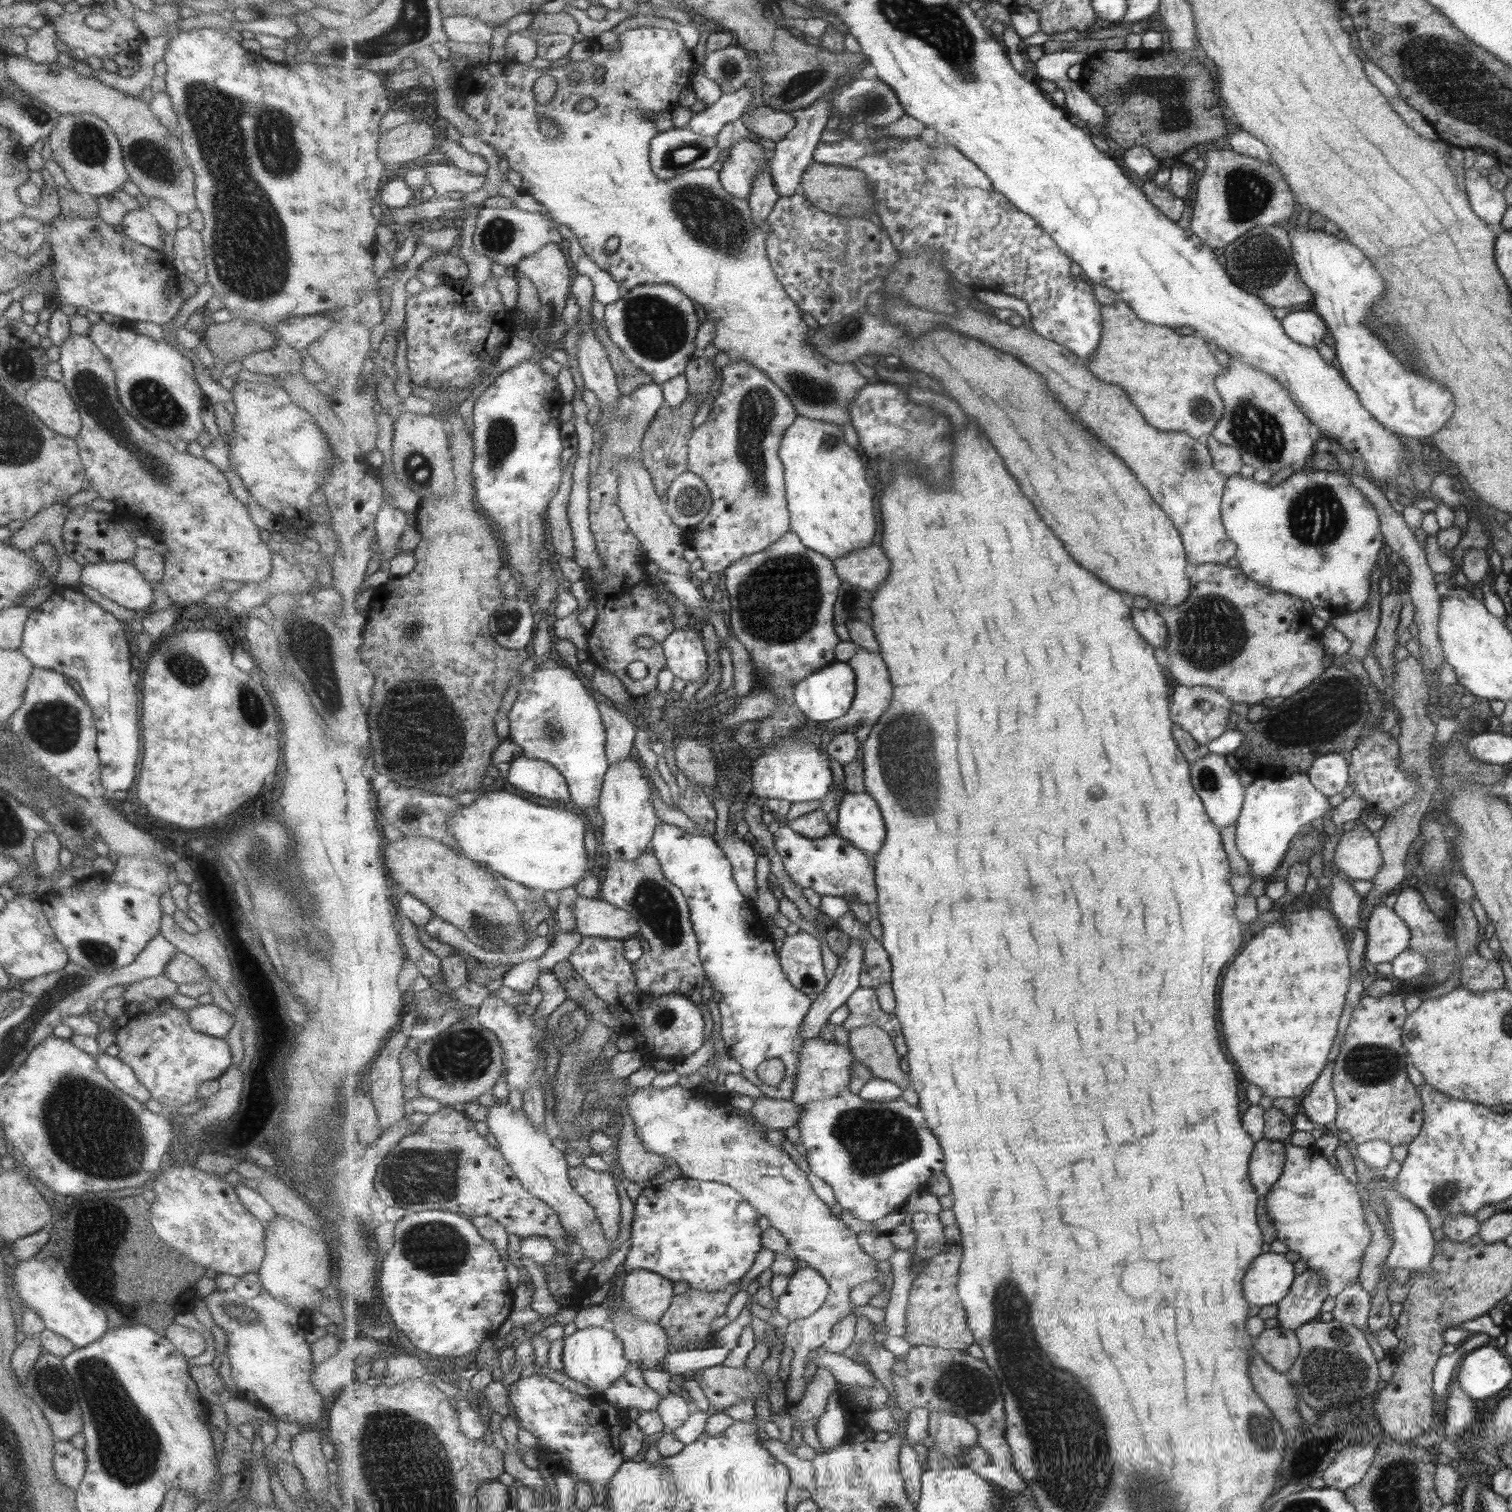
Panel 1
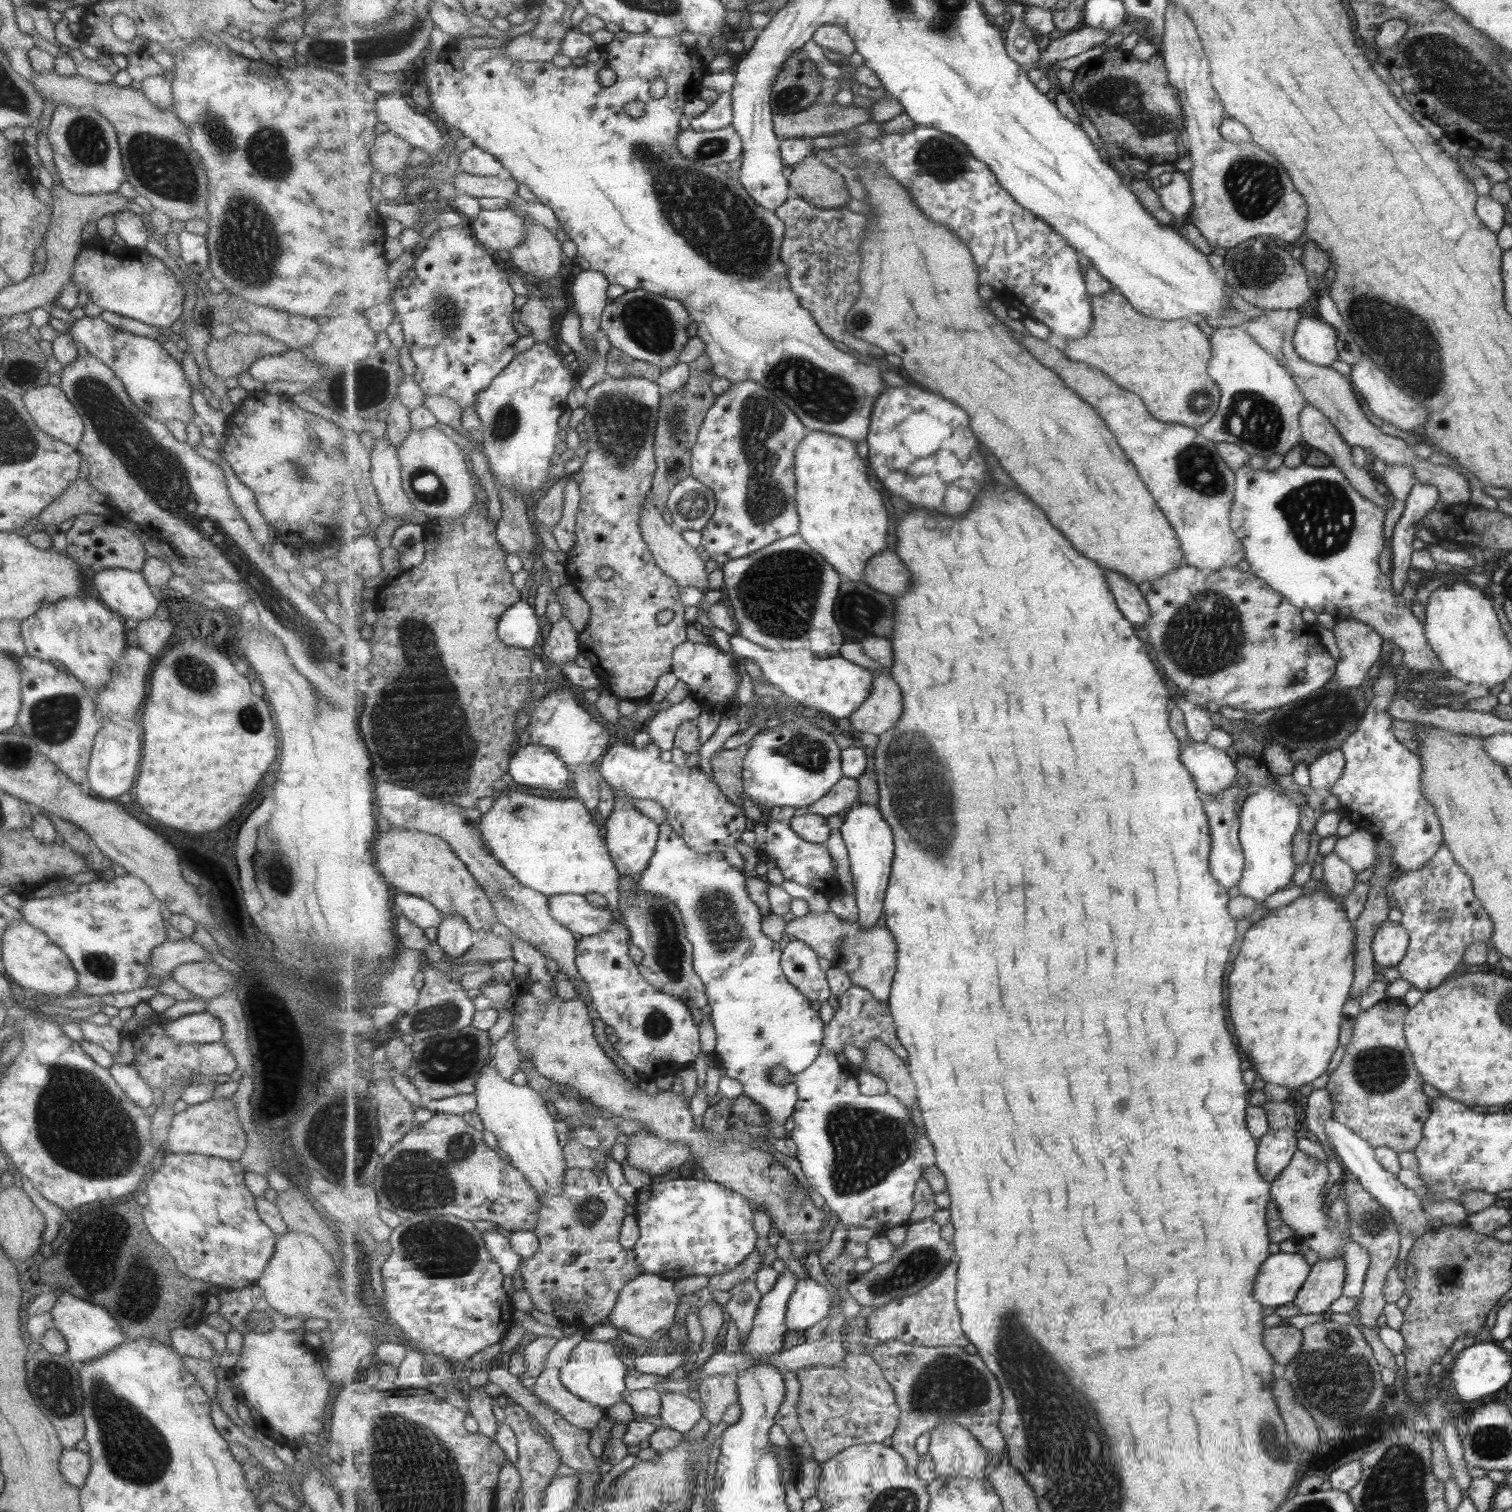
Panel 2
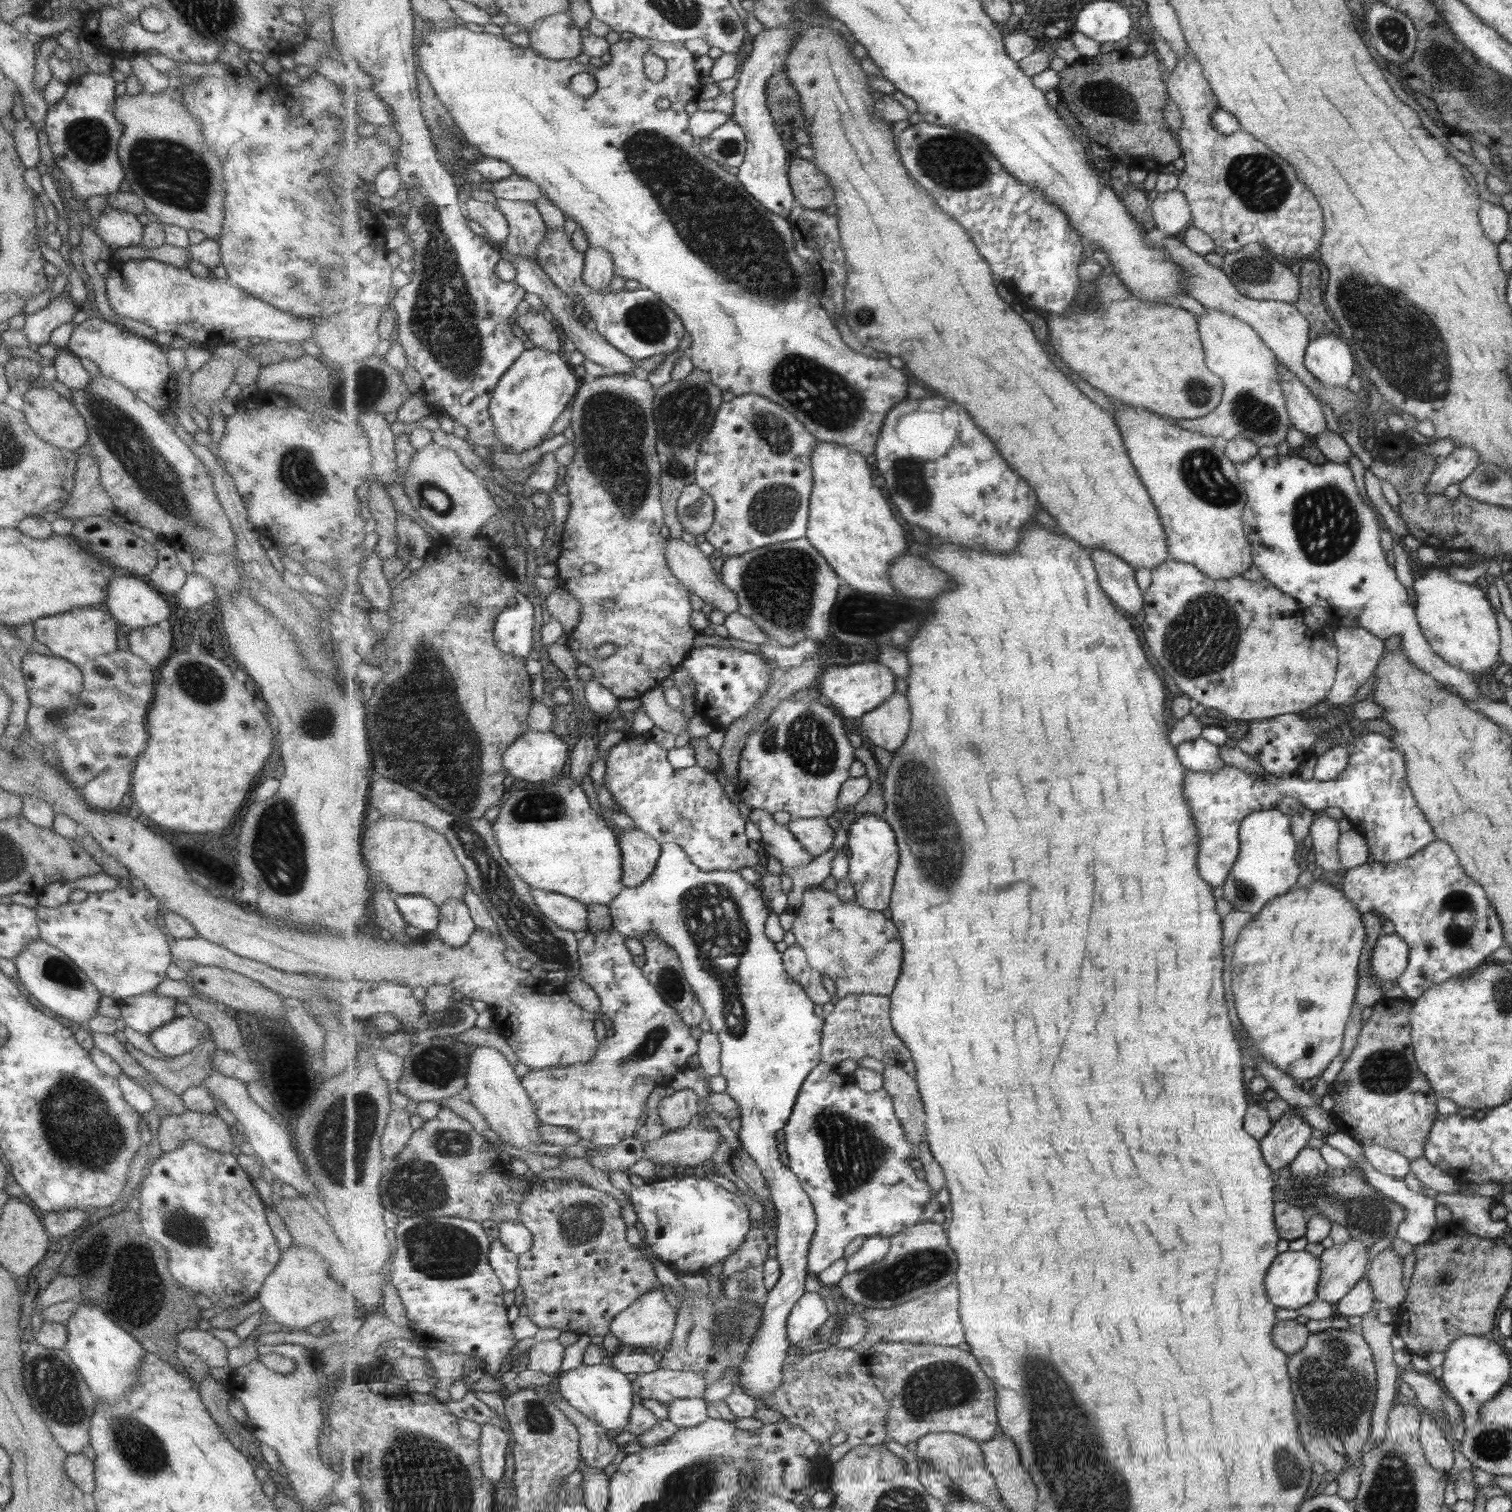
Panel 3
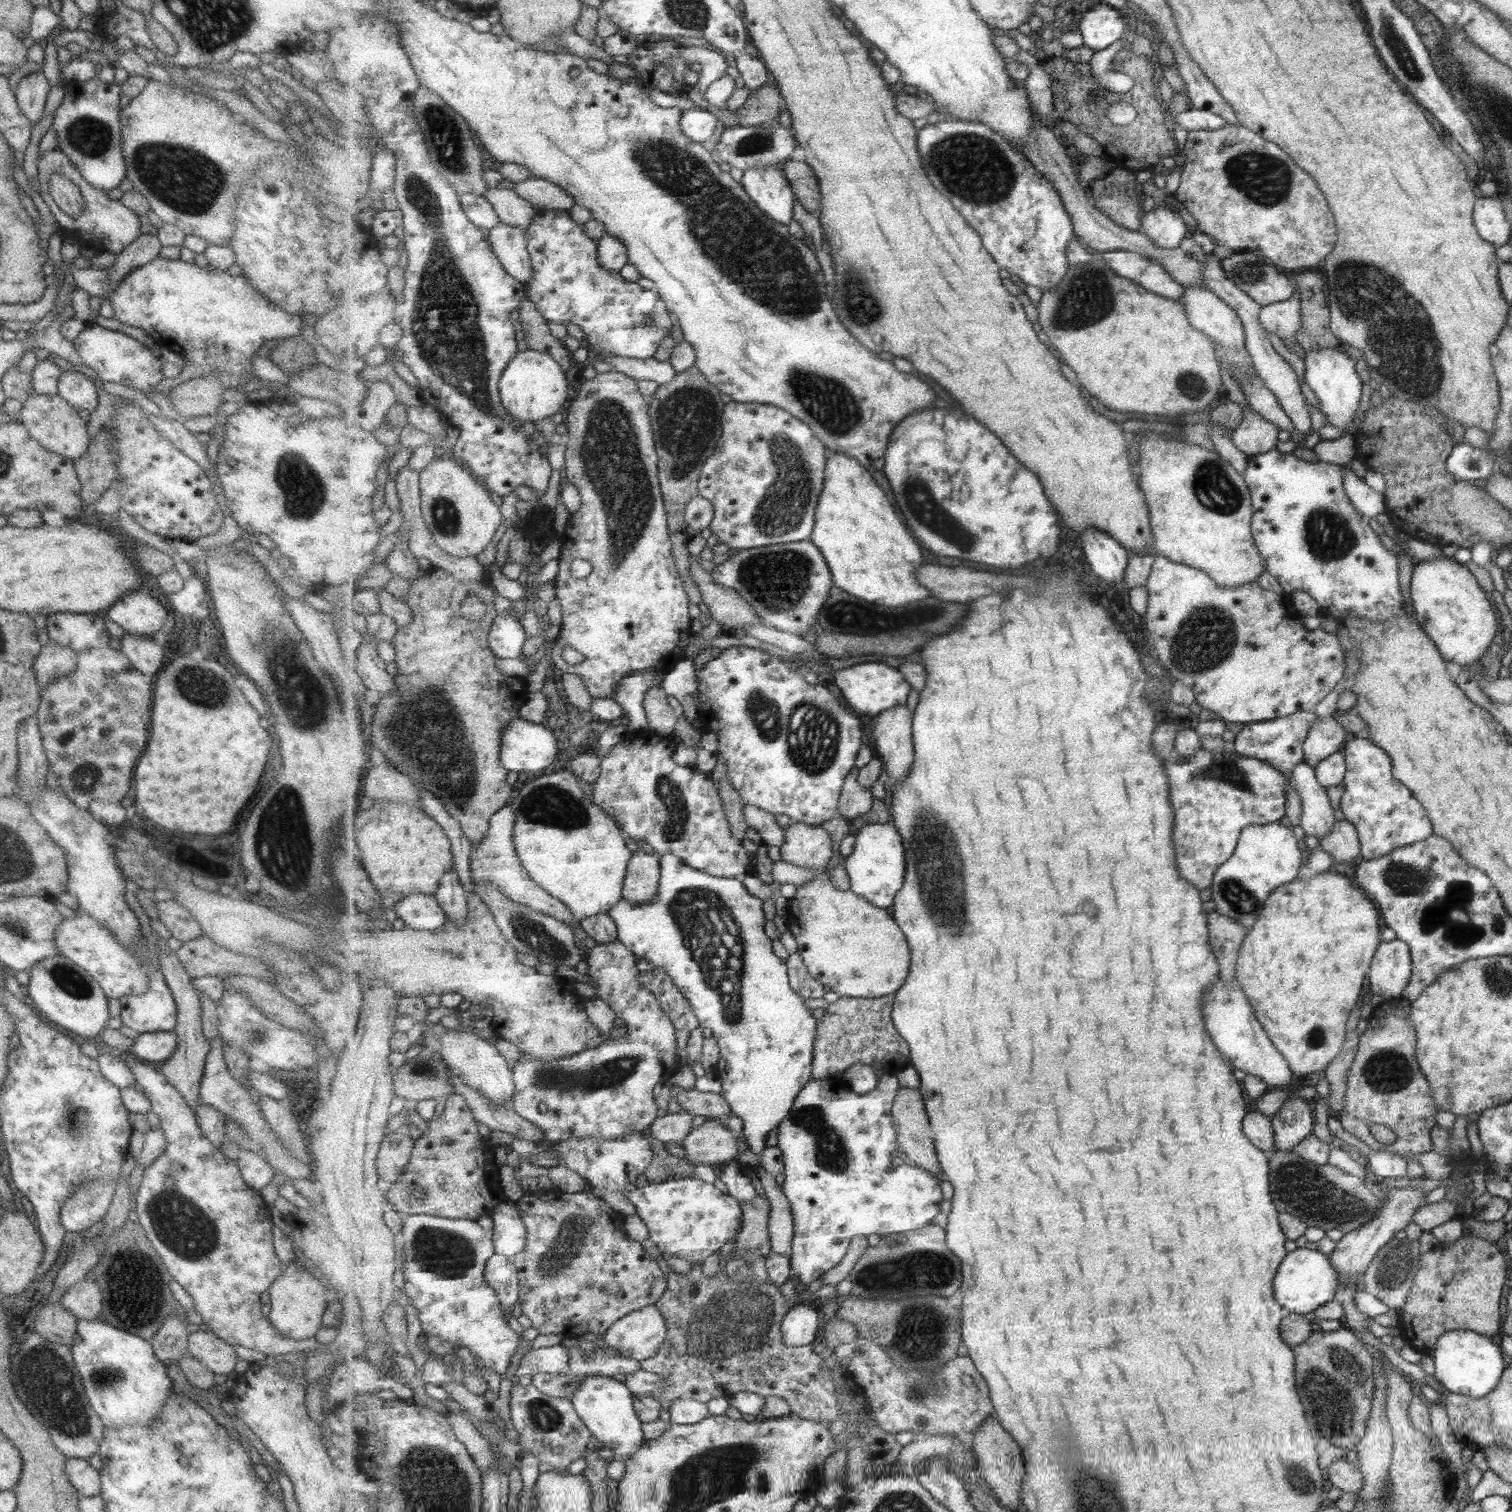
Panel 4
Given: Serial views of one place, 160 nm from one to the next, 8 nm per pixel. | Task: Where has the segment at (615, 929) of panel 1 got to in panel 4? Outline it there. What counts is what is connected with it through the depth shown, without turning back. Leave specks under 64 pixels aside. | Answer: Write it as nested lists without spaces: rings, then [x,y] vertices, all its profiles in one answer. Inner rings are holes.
[[[507,805],[499,812],[496,812],[490,820],[490,831],[485,840],[471,850],[471,876],[473,884],[477,885],[497,885],[510,899],[525,906],[529,906],[551,918],[566,923],[573,924],[575,916],[567,904],[563,904],[556,896],[549,894],[536,880],[530,877],[529,871],[522,865],[521,859],[515,850],[513,827],[515,826],[515,811],[511,805]]]

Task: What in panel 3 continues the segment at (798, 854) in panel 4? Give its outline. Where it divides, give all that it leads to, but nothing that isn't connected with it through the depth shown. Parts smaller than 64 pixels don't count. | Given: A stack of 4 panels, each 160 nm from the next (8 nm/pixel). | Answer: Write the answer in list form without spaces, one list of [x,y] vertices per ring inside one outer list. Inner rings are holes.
[[[827,817],[793,818],[788,828],[816,857],[829,852],[835,840],[835,832]]]

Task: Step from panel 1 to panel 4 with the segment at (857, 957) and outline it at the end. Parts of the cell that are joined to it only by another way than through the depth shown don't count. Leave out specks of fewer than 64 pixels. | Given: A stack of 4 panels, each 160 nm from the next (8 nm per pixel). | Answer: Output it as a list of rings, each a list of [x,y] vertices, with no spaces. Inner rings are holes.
[[[868,824],[858,830],[853,852],[845,860],[853,892],[879,908],[894,907],[896,894],[905,882],[907,872],[904,840],[895,824]]]

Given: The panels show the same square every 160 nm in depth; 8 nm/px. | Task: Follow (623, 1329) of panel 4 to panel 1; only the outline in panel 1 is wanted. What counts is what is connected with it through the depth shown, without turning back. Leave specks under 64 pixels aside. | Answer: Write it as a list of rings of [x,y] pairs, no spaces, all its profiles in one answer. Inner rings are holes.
[[[642,1268],[632,1270],[625,1277],[623,1284],[623,1307],[633,1311],[642,1321],[658,1323],[672,1303],[674,1296],[673,1281],[661,1276],[659,1273]]]

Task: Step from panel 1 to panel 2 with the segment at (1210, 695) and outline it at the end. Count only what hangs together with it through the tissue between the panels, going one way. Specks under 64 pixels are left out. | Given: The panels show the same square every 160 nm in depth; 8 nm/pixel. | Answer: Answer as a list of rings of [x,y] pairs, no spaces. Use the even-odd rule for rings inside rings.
[[[1189,697],[1177,698],[1174,706],[1183,715],[1184,725],[1190,740],[1192,742],[1204,741],[1213,728],[1213,724],[1209,720],[1209,709],[1193,704],[1193,701],[1189,701]]]

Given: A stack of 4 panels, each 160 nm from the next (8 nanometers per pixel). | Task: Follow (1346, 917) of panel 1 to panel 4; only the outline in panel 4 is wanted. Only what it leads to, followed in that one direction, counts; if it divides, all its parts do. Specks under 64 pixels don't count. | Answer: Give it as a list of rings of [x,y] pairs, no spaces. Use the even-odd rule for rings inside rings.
[[[1304,762],[1295,765],[1289,778],[1294,782],[1301,801],[1302,811],[1298,825],[1305,837],[1315,836],[1319,843],[1330,833],[1335,822],[1334,809],[1331,808],[1325,788],[1316,781],[1314,769]]]

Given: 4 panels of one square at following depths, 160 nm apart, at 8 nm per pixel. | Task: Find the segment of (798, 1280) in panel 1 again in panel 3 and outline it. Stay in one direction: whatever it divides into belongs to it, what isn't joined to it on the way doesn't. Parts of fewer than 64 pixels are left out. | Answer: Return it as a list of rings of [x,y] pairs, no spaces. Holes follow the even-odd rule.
[[[806,1292],[793,1308],[788,1320],[788,1335],[792,1344],[809,1340],[829,1320],[831,1312],[823,1296],[817,1292]]]

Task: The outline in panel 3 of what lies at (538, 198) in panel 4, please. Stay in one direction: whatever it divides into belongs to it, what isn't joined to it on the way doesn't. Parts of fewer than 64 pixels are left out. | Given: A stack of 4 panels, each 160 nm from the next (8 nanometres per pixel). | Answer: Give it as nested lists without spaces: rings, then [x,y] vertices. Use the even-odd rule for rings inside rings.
[[[513,173],[511,176],[504,178],[500,181],[494,181],[490,183],[486,183],[489,191],[496,194],[498,199],[505,199],[505,200],[515,200],[515,201],[527,201],[534,203],[537,198],[541,198],[541,196],[547,198],[542,194],[541,186],[539,186],[536,182],[529,180],[527,177],[518,175],[517,173]]]

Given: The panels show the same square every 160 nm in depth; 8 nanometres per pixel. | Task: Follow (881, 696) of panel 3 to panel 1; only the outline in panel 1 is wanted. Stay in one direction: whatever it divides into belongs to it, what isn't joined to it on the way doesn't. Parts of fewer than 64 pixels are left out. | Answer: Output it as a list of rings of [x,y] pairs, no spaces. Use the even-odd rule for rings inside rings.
[[[835,661],[833,664],[814,672],[796,686],[796,701],[808,716],[814,727],[829,720],[841,718],[851,710],[856,695],[856,672],[849,663]]]

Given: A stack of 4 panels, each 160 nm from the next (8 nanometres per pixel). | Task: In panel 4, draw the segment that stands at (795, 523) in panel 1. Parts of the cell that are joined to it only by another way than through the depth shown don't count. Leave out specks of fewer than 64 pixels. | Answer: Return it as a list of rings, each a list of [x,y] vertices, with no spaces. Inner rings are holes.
[[[829,453],[825,488],[821,492],[816,510],[816,523],[811,541],[824,553],[824,558],[833,573],[834,584],[849,594],[893,608],[921,602],[931,596],[931,592],[919,584],[916,569],[927,564],[930,556],[921,550],[919,542],[911,536],[905,522],[897,516],[895,506],[889,502],[885,492],[877,486],[871,473],[872,469],[862,465],[857,458],[851,458],[847,454]]]

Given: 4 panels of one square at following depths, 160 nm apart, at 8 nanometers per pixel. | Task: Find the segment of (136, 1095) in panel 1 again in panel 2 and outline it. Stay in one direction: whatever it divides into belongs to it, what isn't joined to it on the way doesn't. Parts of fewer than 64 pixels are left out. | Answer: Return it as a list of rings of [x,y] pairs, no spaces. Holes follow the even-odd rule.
[[[113,1064],[108,1068],[109,1074],[119,1085],[119,1088],[140,1107],[151,1105],[153,1098],[152,1088],[138,1075],[138,1072],[127,1064]]]

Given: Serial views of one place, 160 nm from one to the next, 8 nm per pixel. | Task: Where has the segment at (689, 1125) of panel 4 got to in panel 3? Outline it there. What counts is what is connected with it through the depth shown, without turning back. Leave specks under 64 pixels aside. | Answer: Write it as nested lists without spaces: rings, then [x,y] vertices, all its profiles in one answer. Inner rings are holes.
[[[685,1089],[663,1097],[658,1103],[658,1112],[666,1132],[686,1127],[699,1112],[699,1095],[695,1090]]]

